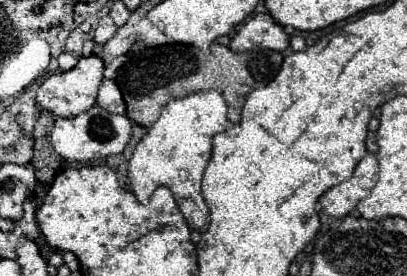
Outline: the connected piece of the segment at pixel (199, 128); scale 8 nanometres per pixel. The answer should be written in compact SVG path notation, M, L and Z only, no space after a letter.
M217 91L191 93L187 97L169 101L163 107L161 117L153 123L153 127L141 139L141 143L135 147L129 159L127 177L137 201L147 203L157 187L169 187L187 223L193 229L199 229L191 215L195 211L209 215L209 207L201 195L201 179L211 159L211 139L215 133L225 131L225 127L227 127L227 105Z

